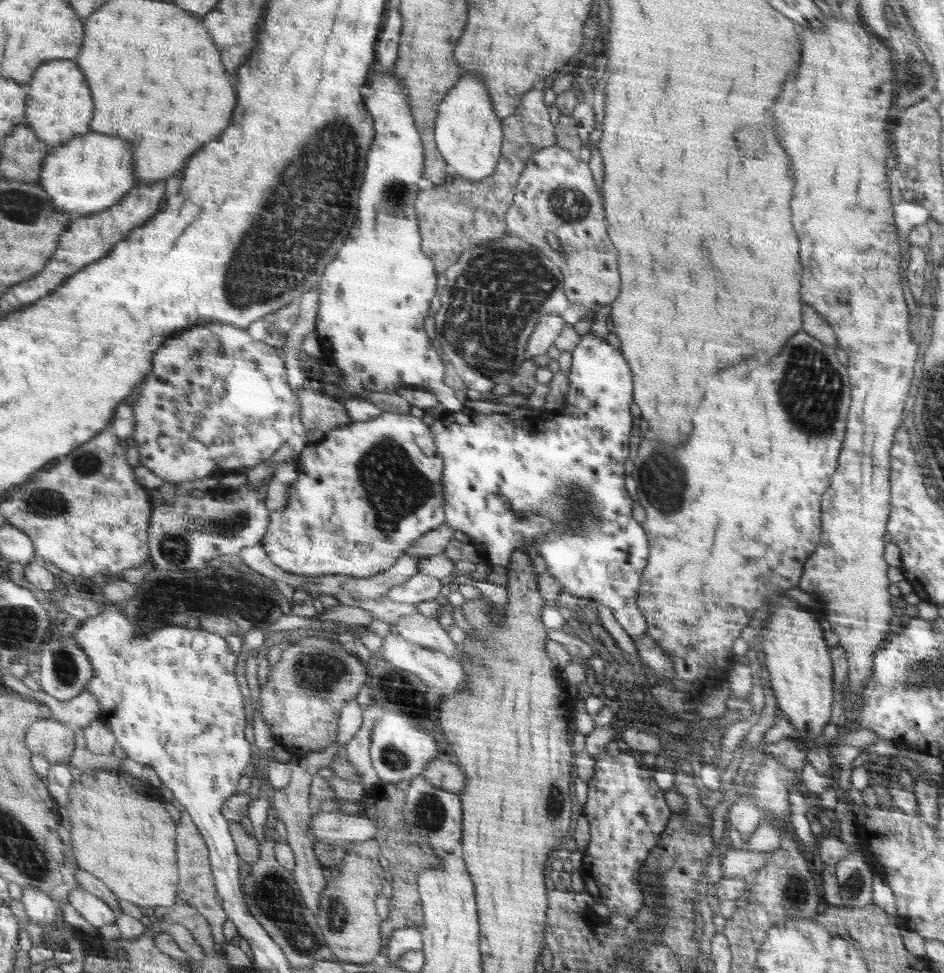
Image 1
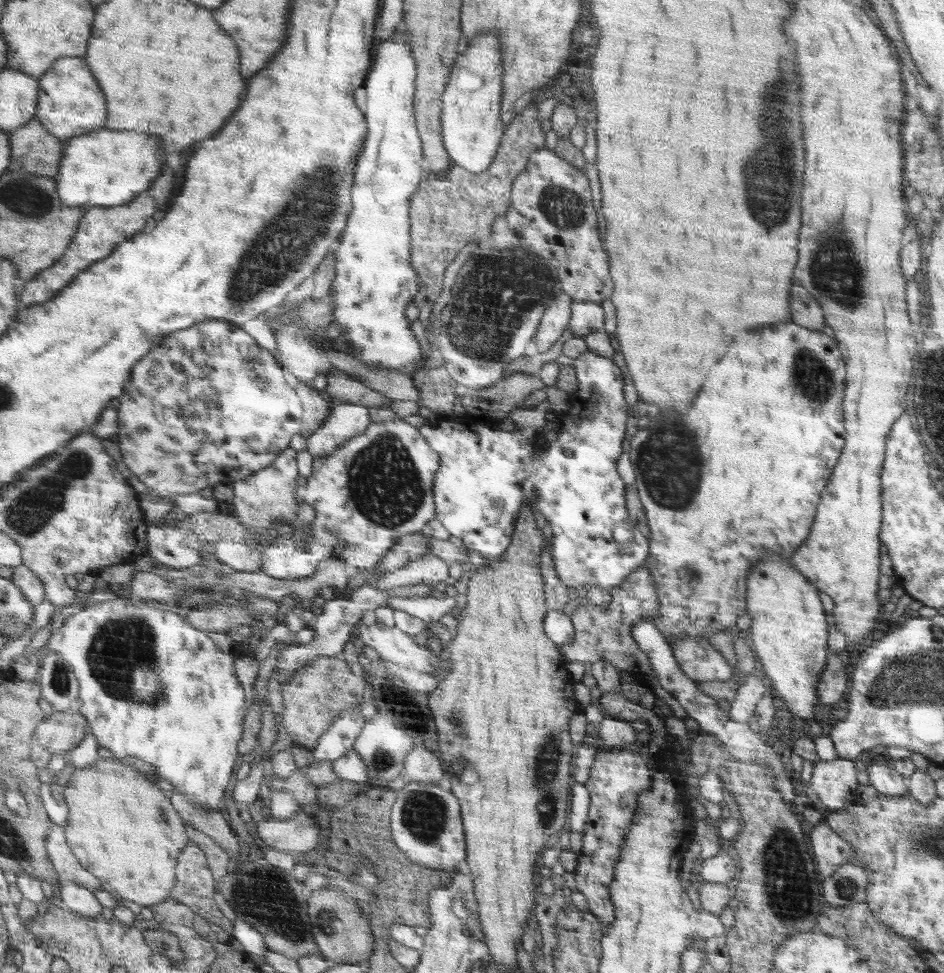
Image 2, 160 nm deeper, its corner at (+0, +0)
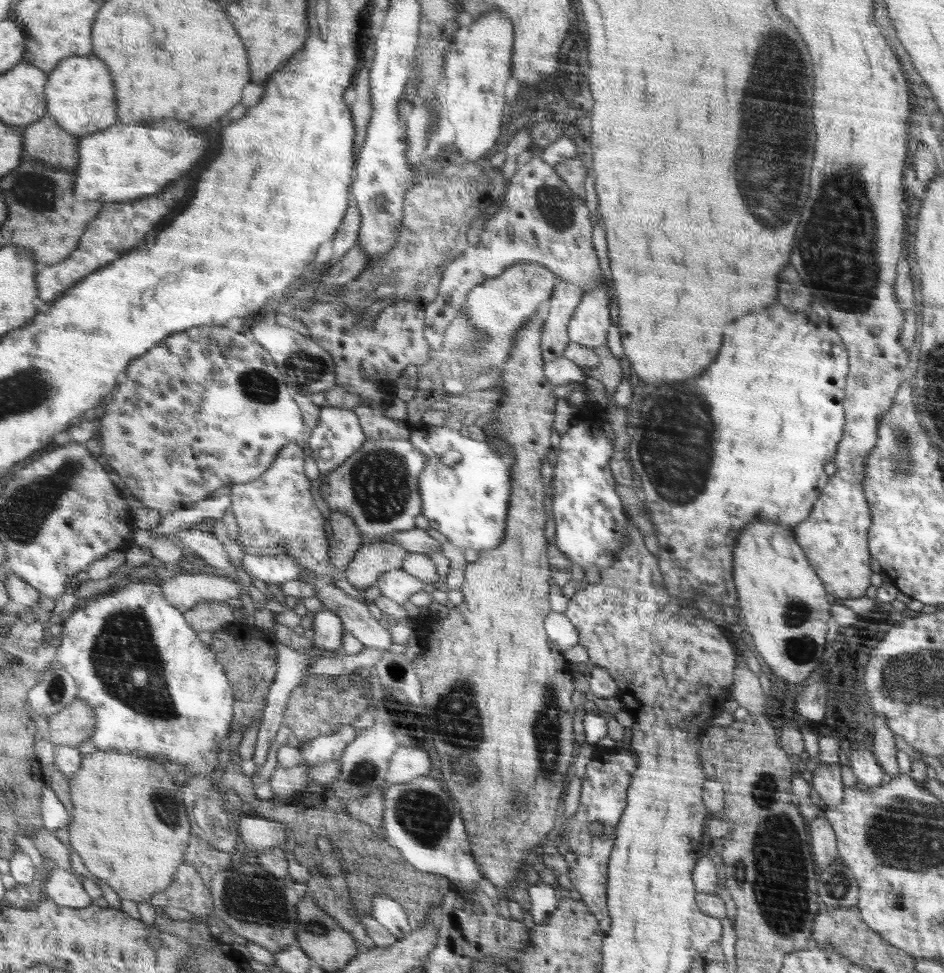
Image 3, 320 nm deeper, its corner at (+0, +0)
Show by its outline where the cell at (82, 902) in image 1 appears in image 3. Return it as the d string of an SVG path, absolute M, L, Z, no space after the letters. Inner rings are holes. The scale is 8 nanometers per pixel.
M50 869L49 875L51 879L46 891L49 898L61 906L90 908L96 902L85 888L83 880L80 880L73 872Z

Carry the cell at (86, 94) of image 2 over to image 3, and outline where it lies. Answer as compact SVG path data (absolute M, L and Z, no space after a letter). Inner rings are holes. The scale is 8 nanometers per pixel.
M71 56L64 59L50 73L47 84L49 114L72 134L81 138L108 130L118 124L118 94L112 72L102 58L92 56Z

